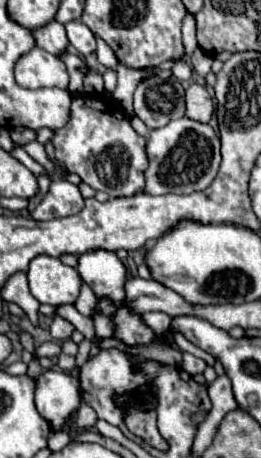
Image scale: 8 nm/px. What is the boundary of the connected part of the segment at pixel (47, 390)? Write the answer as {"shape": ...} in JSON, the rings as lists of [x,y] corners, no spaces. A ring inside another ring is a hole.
{"shape":[[[48,370],[36,380],[36,408],[52,424],[54,430],[60,430],[66,418],[80,406],[78,378],[62,372]]]}

